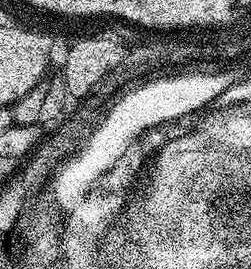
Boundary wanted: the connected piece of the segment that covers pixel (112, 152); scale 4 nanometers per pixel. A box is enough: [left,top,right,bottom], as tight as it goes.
[56,68,230,186]

